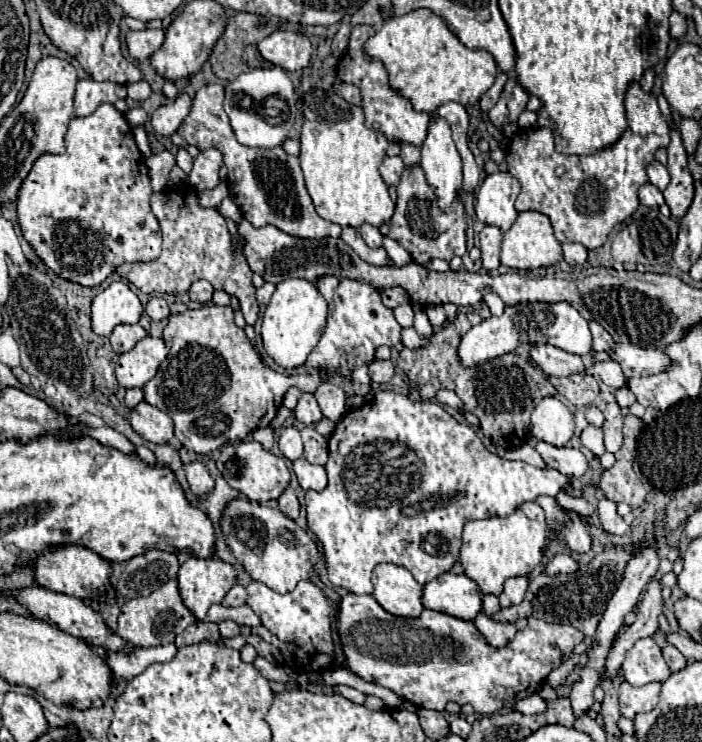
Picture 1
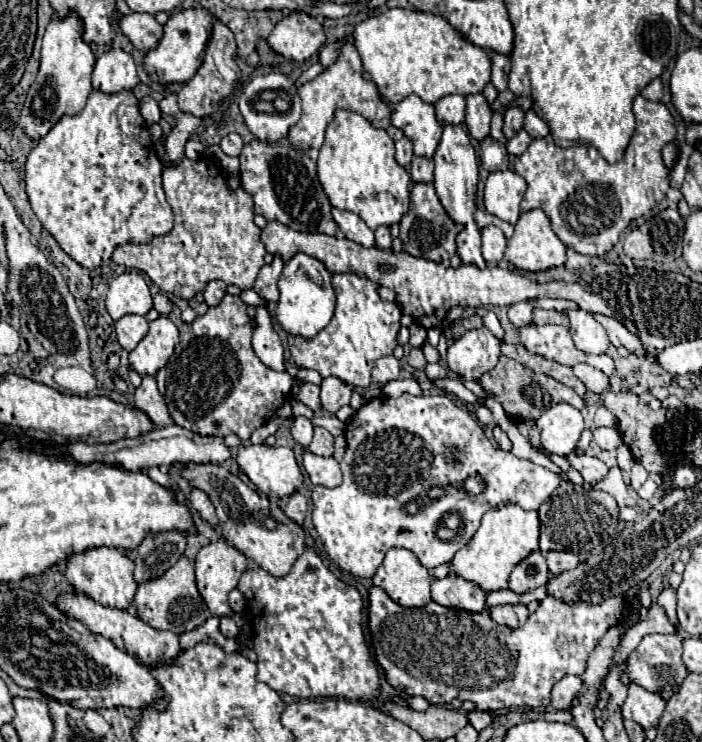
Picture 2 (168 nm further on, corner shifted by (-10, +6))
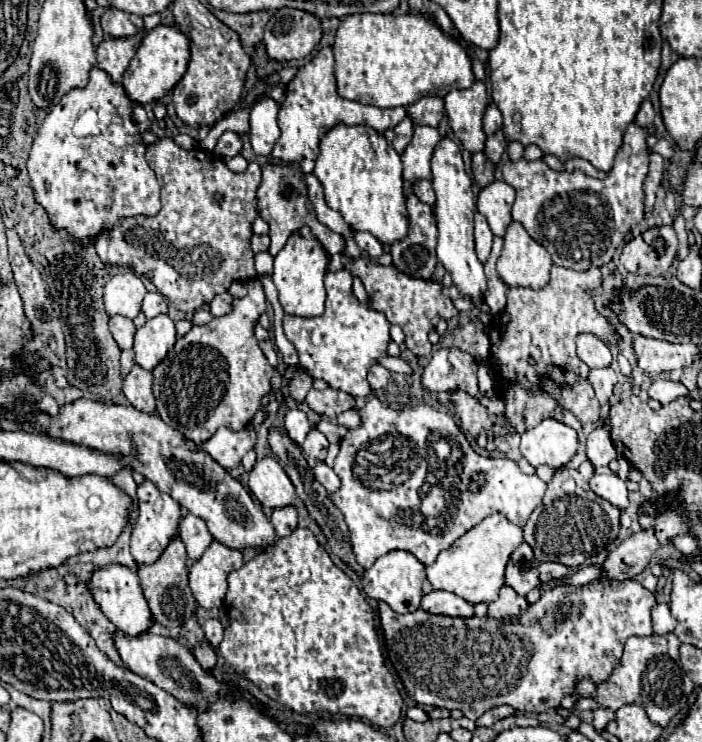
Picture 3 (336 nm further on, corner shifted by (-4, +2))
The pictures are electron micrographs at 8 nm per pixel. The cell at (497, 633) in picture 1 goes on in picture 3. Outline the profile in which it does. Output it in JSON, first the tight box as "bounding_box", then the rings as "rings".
{"bounding_box":[487,586,527,620],"rings":[[[503,586],[499,590],[499,598],[489,604],[487,616],[497,618],[497,620],[513,618],[513,616],[519,616],[525,608],[527,608],[527,600],[523,596],[517,596],[517,592],[513,592],[513,588]]]}

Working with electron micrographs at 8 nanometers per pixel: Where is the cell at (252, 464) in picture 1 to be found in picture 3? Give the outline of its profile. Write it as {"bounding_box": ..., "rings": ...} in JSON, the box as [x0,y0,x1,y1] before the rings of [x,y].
{"bounding_box":[249,458,297,508],"rings":[[[275,458],[255,462],[249,472],[249,490],[263,508],[283,508],[297,502],[295,488]]]}

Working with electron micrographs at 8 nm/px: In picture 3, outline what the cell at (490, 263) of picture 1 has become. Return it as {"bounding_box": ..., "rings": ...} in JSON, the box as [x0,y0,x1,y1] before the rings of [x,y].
{"bounding_box":[475,212,493,262],"rings":[[[475,212],[475,248],[477,248],[477,258],[485,262],[491,252],[491,242],[493,242],[493,232],[487,224],[487,220]]]}

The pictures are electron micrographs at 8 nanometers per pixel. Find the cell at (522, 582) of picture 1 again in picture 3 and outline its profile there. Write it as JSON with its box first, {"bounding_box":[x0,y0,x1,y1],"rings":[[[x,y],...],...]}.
{"bounding_box":[505,542,539,596],"rings":[[[521,542],[505,568],[505,584],[511,586],[519,596],[525,596],[539,584],[539,560],[533,556],[533,550],[527,542]]]}

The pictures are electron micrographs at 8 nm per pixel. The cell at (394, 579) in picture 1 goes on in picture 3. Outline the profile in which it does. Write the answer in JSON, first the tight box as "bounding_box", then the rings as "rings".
{"bounding_box":[363,550,425,612],"rings":[[[393,550],[381,556],[369,570],[363,574],[363,590],[369,598],[387,602],[395,612],[415,612],[421,604],[421,584],[425,580],[425,566],[407,550]]]}

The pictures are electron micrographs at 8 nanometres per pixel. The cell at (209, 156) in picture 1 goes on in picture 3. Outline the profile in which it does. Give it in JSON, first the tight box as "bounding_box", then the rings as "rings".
{"bounding_box":[213,132,243,162],"rings":[[[223,132],[221,138],[217,140],[213,154],[217,158],[221,158],[223,162],[227,162],[233,156],[237,156],[241,152],[241,148],[243,148],[243,142],[241,142],[241,136],[237,132]]]}

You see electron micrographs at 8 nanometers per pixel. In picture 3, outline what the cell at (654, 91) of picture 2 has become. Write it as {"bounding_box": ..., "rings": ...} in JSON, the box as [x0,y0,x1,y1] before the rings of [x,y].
{"bounding_box":[635,100,655,128],"rings":[[[645,100],[645,102],[641,104],[641,108],[639,108],[639,112],[637,112],[635,122],[637,122],[637,126],[641,126],[641,128],[649,128],[649,126],[653,124],[653,116],[655,116],[653,106],[651,106],[649,100]]]}

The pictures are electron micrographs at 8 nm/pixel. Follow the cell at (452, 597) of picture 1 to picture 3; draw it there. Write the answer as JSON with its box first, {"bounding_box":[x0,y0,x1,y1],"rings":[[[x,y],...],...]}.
{"bounding_box":[421,590,473,618],"rings":[[[433,590],[427,596],[423,596],[421,610],[429,614],[443,614],[443,616],[461,616],[461,618],[473,616],[473,606],[469,602],[443,590]]]}

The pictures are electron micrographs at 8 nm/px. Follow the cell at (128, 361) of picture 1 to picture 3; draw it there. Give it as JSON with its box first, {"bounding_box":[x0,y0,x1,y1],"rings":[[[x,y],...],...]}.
{"bounding_box":[135,314,175,370],"rings":[[[167,314],[145,322],[135,334],[135,362],[153,370],[175,344],[175,324]]]}

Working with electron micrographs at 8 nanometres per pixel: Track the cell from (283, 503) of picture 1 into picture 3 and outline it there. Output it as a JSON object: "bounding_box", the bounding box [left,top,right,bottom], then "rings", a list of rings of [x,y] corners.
{"bounding_box":[271,506,297,536],"rings":[[[293,506],[275,508],[271,516],[271,524],[275,528],[275,536],[289,536],[297,528],[297,510]]]}

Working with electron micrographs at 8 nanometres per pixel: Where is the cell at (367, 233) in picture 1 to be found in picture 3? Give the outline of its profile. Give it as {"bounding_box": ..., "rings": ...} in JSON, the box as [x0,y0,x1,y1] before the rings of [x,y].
{"bounding_box":[353,231,383,260],"rings":[[[353,231],[353,240],[355,240],[357,246],[361,248],[361,252],[365,252],[365,254],[367,254],[369,258],[373,258],[373,260],[377,260],[377,258],[383,254],[381,242],[379,242],[373,234],[369,234],[369,232]]]}

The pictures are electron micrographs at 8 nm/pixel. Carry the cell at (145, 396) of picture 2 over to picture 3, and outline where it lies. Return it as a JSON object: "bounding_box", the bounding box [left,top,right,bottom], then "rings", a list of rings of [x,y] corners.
{"bounding_box":[123,364,155,414],"rings":[[[133,364],[131,372],[123,378],[123,394],[135,408],[155,414],[155,398],[151,392],[151,384],[153,384],[153,374],[141,368],[139,364]]]}

